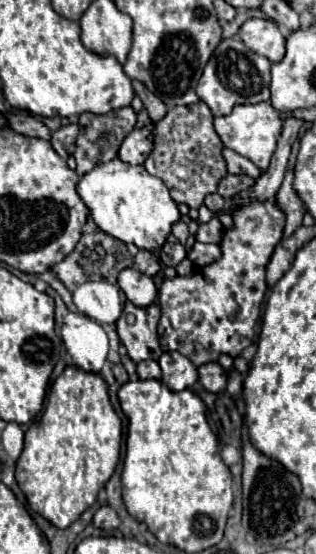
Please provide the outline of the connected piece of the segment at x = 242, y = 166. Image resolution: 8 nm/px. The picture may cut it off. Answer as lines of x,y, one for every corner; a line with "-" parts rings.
224,149
224,159
226,159
226,165
228,165
228,173
244,173
244,175
250,175
252,179
258,179
260,169
254,167
254,163
250,163
250,159
230,151
230,149

